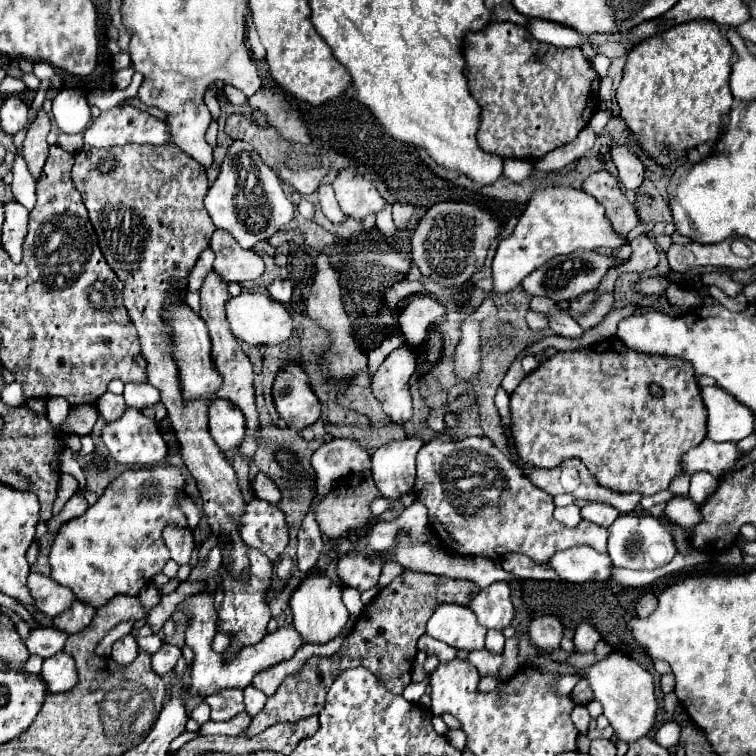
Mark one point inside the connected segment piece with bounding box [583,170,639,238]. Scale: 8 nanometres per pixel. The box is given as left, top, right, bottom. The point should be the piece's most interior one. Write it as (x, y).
(604, 187)

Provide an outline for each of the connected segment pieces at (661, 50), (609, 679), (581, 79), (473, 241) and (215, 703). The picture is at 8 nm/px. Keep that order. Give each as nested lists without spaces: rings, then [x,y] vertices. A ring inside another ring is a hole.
[[[693,20],[673,26],[661,36],[647,38],[629,50],[615,98],[621,108],[621,118],[627,122],[643,152],[659,164],[671,166],[679,156],[685,156],[689,148],[705,142],[717,142],[721,134],[721,118],[733,106],[733,96],[729,90],[733,54],[733,46],[723,36],[721,26],[713,20]]]
[[[613,652],[611,656],[595,662],[593,666],[583,668],[581,676],[589,682],[595,698],[603,704],[603,714],[609,718],[619,740],[630,743],[651,730],[657,712],[653,676],[645,668],[641,668],[633,658]]]
[[[491,22],[483,32],[465,38],[463,54],[467,60],[467,80],[471,96],[481,106],[481,128],[477,134],[479,146],[485,152],[501,158],[543,158],[547,152],[571,142],[589,124],[597,110],[599,76],[581,48],[557,48],[537,42],[525,26],[513,22]]]
[[[439,202],[425,212],[413,232],[413,262],[419,266],[421,274],[431,276],[441,286],[461,286],[483,266],[497,234],[499,222],[495,222],[489,212],[465,202]]]
[[[237,688],[221,690],[221,692],[205,698],[205,702],[211,706],[211,720],[215,720],[215,722],[227,722],[227,720],[233,720],[237,714],[245,712],[243,692]]]

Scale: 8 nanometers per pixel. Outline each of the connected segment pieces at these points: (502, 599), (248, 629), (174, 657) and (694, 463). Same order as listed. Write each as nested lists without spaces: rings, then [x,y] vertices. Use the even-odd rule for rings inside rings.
[[[495,582],[493,586],[481,590],[471,602],[469,610],[473,610],[479,622],[489,630],[505,630],[511,626],[515,616],[511,598],[511,590],[505,582]]]
[[[249,550],[249,560],[251,560],[251,570],[249,570],[249,580],[245,584],[233,584],[231,576],[225,576],[225,572],[219,570],[219,574],[225,578],[225,598],[219,610],[219,620],[217,620],[217,630],[223,632],[231,632],[233,634],[233,644],[231,648],[225,652],[225,658],[233,656],[237,652],[237,648],[241,646],[249,646],[249,644],[257,644],[261,642],[261,638],[267,634],[267,622],[271,620],[271,610],[269,604],[265,600],[269,588],[271,588],[271,578],[273,578],[273,564],[271,560],[257,552],[257,550]]]
[[[163,644],[161,650],[153,654],[153,658],[151,658],[151,668],[153,668],[159,676],[165,676],[165,674],[173,672],[173,668],[175,668],[175,664],[177,664],[177,660],[179,660],[181,656],[183,656],[181,648],[177,648],[177,646],[173,646],[173,644]]]
[[[705,438],[699,446],[691,448],[683,458],[685,474],[693,474],[695,470],[707,470],[715,478],[723,476],[733,468],[733,464],[739,460],[739,452],[733,442],[717,444],[709,438]]]

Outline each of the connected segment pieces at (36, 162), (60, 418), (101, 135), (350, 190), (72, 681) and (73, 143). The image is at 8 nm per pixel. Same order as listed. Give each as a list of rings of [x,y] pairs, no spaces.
[[[43,108],[37,110],[37,116],[27,128],[27,136],[23,142],[23,156],[35,178],[41,174],[41,168],[45,166],[45,160],[49,156],[49,144],[47,144],[49,128],[51,128],[51,122],[47,112]]]
[[[49,398],[47,400],[47,418],[55,428],[61,428],[61,424],[69,416],[69,402],[65,398]]]
[[[131,104],[123,106],[113,106],[107,112],[101,112],[91,126],[85,130],[85,144],[95,146],[95,148],[109,148],[109,146],[123,146],[123,144],[151,144],[151,146],[169,146],[171,142],[171,132],[169,126],[163,120],[157,120],[153,114],[143,112]]]
[[[343,170],[333,182],[337,202],[345,216],[353,220],[363,220],[369,214],[379,214],[385,208],[385,200],[377,188],[353,170]]]
[[[57,652],[55,656],[45,658],[41,676],[45,678],[49,692],[67,692],[77,684],[75,662],[69,654]]]
[[[59,134],[57,144],[59,144],[61,148],[65,148],[67,152],[77,154],[77,152],[83,148],[83,134],[73,134],[73,136],[69,136],[69,134]]]

